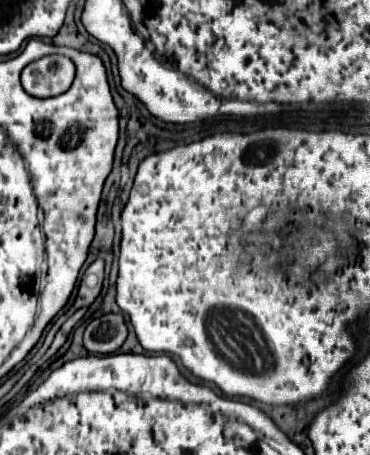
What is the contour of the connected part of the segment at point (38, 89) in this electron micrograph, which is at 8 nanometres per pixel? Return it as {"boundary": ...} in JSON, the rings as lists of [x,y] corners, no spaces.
{"boundary":[[[64,55],[42,57],[22,71],[22,87],[32,97],[54,97],[70,89],[74,63]]]}

